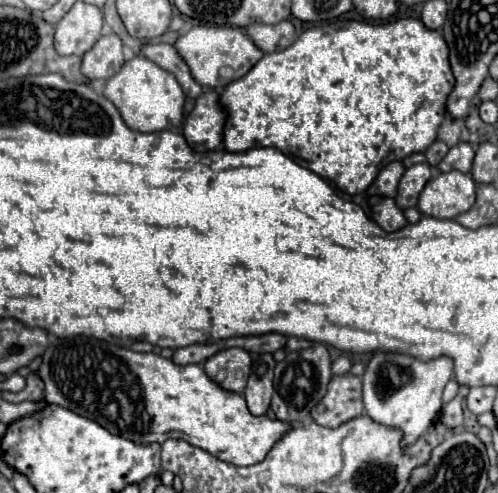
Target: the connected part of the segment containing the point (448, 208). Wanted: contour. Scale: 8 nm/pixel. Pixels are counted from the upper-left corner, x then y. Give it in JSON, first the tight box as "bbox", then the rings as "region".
{"bbox":[418,172,476,220],"region":[[[446,172],[432,178],[420,198],[418,198],[418,210],[424,216],[452,220],[458,214],[472,208],[476,202],[476,184],[468,174],[462,172]]]}

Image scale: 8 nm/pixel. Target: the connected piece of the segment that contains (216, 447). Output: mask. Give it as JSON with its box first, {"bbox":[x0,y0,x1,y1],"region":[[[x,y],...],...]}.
{"bbox":[38,336,294,466],"region":[[[82,336],[54,340],[42,358],[38,374],[46,384],[44,398],[48,404],[68,408],[136,444],[162,444],[176,438],[228,464],[252,466],[262,462],[280,436],[294,428],[282,420],[254,416],[242,394],[220,388],[198,364],[178,366],[154,352],[134,352]]]}

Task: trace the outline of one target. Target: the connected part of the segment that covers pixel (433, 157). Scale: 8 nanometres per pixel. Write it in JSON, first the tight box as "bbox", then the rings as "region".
{"bbox":[426,140,448,166],"region":[[[436,140],[436,142],[426,150],[426,160],[428,160],[428,164],[430,164],[430,166],[438,166],[440,160],[446,156],[446,152],[448,152],[448,146],[446,146],[444,142]]]}

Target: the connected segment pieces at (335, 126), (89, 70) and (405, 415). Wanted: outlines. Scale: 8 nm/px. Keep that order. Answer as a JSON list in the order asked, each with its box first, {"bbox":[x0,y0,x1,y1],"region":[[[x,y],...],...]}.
[{"bbox":[220,18,454,194],"region":[[[404,18],[404,20],[394,20],[386,24],[369,23],[357,20],[339,19],[337,22],[327,22],[302,32],[302,36],[288,48],[272,54],[264,54],[264,58],[240,80],[234,80],[224,88],[220,94],[220,106],[226,112],[226,122],[224,122],[224,148],[228,152],[244,152],[248,148],[256,146],[272,146],[284,152],[290,158],[304,160],[306,166],[316,172],[322,178],[332,180],[342,192],[348,194],[362,194],[368,190],[368,186],[374,182],[378,172],[384,168],[384,162],[396,162],[404,160],[406,156],[414,152],[424,152],[434,140],[436,140],[436,128],[442,124],[446,110],[446,96],[450,94],[454,86],[454,76],[448,64],[448,46],[438,30],[428,30],[420,20]]]},{"bbox":[82,34,122,80],"region":[[[108,34],[82,56],[82,74],[90,80],[108,80],[122,68],[122,64],[122,42],[116,34]]]},{"bbox":[364,352,454,444],"region":[[[374,352],[364,372],[366,414],[380,424],[400,428],[404,432],[402,444],[418,440],[442,408],[442,390],[452,378],[452,370],[454,364],[448,356],[424,362],[402,352]]]}]

